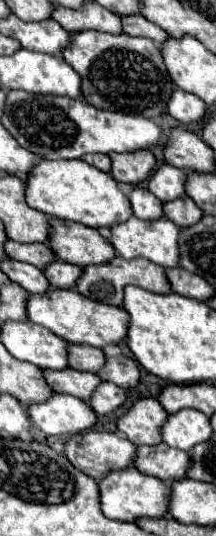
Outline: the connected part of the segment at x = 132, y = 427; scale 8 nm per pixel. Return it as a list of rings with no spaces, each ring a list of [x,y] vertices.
[[[148,397],[134,403],[120,419],[118,429],[126,433],[126,437],[134,445],[158,445],[162,443],[162,423],[166,423],[168,413],[164,407]]]

